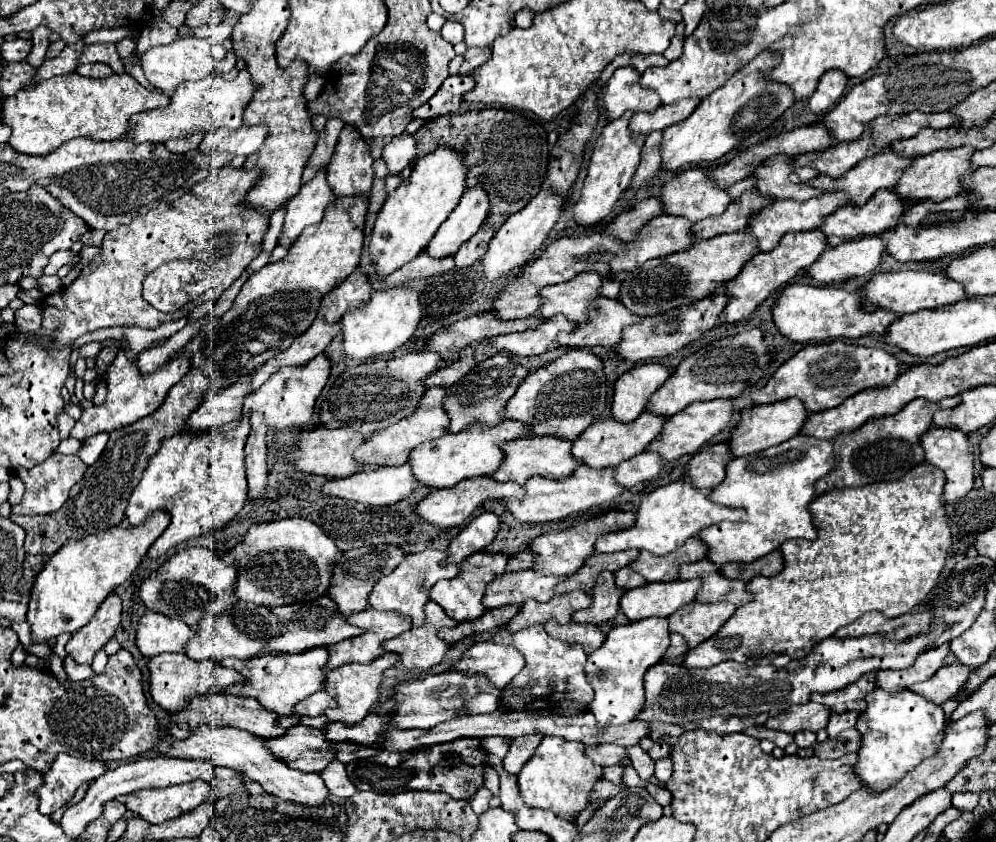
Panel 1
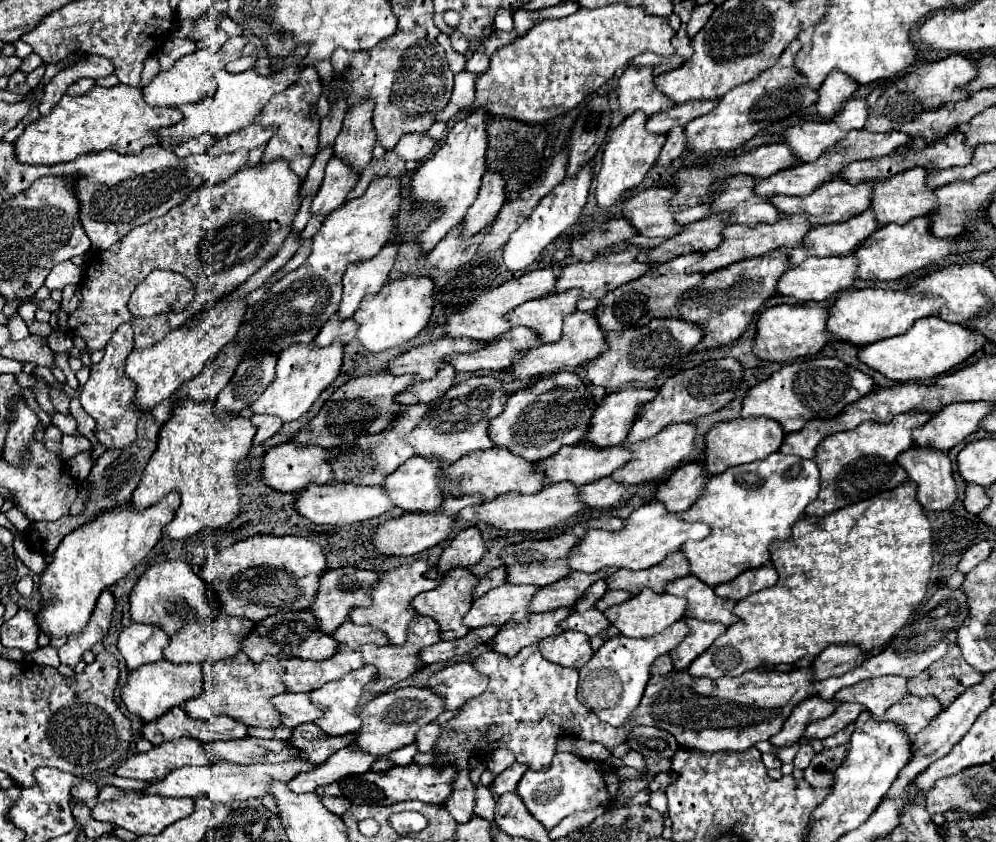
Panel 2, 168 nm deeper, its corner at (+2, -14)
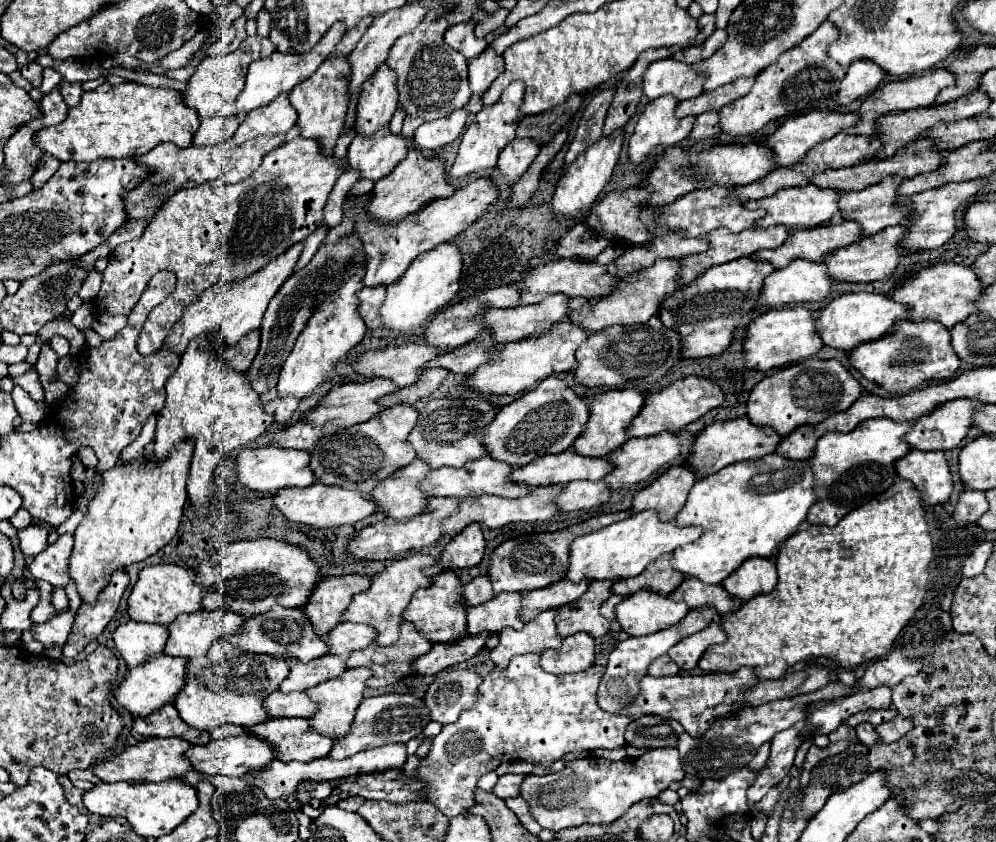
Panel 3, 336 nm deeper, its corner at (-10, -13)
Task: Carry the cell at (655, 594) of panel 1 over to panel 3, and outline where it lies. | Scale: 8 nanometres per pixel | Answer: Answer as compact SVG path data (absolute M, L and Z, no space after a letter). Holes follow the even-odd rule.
M640 589L630 597L624 597L614 613L628 635L650 635L680 623L688 613L688 605L654 591Z

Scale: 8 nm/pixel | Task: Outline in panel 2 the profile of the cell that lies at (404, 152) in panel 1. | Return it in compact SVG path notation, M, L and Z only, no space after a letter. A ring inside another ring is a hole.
M408 134L408 136L400 138L400 144L396 144L394 152L404 162L408 162L408 160L420 162L422 158L426 158L430 154L432 148L434 148L434 140L428 138L426 134Z

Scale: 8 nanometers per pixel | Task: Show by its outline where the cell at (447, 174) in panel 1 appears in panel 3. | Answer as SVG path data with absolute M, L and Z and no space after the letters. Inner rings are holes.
M520 81L510 83L502 91L500 101L496 101L490 107L482 107L482 111L474 115L474 119L470 121L470 125L466 127L466 131L462 135L460 153L456 157L456 163L452 165L450 177L460 179L460 177L466 177L466 175L472 175L472 173L484 173L484 171L488 171L496 165L500 151L516 137L516 127L522 119L522 115L520 115L522 97L524 97L524 83L520 83Z

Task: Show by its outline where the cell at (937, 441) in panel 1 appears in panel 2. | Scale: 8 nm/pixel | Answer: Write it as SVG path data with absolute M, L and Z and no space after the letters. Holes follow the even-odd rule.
M912 446L898 456L898 462L918 484L918 502L924 510L946 510L956 502L956 482L946 452Z

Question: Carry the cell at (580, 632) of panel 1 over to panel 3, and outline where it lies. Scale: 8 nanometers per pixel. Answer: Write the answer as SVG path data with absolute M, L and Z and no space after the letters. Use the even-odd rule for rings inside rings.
M576 633L564 639L562 647L548 649L540 655L540 667L552 675L580 673L594 663L594 639L586 633Z

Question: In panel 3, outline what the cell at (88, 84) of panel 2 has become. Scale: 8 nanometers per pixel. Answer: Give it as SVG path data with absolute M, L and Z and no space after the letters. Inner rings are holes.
M62 81L58 85L58 91L64 99L64 103L68 107L76 107L76 103L80 101L80 95L82 95L82 83L70 83L70 81Z

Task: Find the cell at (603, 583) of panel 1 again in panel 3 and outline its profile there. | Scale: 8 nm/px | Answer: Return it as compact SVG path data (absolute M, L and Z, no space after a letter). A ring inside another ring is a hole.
M610 579L590 581L586 593L580 595L580 599L560 607L558 617L556 617L558 635L568 637L574 633L588 633L592 637L602 637L608 631L610 621L604 619L598 613L598 609L612 595L610 593L612 583L614 581Z

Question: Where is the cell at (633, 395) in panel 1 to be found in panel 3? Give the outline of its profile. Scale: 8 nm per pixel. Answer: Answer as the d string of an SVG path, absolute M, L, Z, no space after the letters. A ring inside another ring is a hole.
M626 389L626 391L598 393L594 397L594 401L590 403L590 419L588 419L588 427L584 427L584 435L580 435L580 439L576 439L576 445L572 445L574 451L580 455L588 455L588 457L606 457L608 453L618 449L628 439L626 427L638 415L642 405L644 405L642 391Z

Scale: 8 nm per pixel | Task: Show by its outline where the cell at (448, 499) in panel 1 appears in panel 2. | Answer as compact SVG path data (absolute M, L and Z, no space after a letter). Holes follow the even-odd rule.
M446 496L444 504L440 506L438 512L430 512L430 514L402 514L400 518L392 518L382 522L376 528L376 536L374 536L374 544L382 554L394 554L394 556L412 556L418 554L422 550L428 550L440 542L444 542L448 538L448 534L454 528L454 522L460 514L462 508L466 506L476 506L482 504L484 498L482 496Z

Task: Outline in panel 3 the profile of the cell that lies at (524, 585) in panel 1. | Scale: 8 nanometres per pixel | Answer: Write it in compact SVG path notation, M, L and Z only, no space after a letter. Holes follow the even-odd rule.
M500 593L488 603L470 607L466 611L466 631L468 635L480 633L500 633L504 627L520 629L524 623L518 619L520 593Z

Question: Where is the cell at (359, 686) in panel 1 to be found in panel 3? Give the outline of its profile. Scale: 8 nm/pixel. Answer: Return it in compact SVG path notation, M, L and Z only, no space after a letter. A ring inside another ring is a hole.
M356 667L356 669L346 669L344 675L338 675L336 679L328 679L312 689L308 689L308 697L312 701L316 701L316 715L312 719L308 719L310 727L314 731L318 731L320 735L328 735L332 739L340 739L342 735L348 733L352 721L354 721L354 713L360 705L360 701L364 699L364 689L366 689L366 679L372 675L372 671L368 671L368 667Z

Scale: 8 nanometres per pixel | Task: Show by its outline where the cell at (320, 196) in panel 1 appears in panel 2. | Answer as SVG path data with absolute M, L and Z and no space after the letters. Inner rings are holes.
M330 158L330 162L326 164L322 186L310 204L312 216L328 216L338 210L356 182L358 176L354 170L350 170L342 160Z

